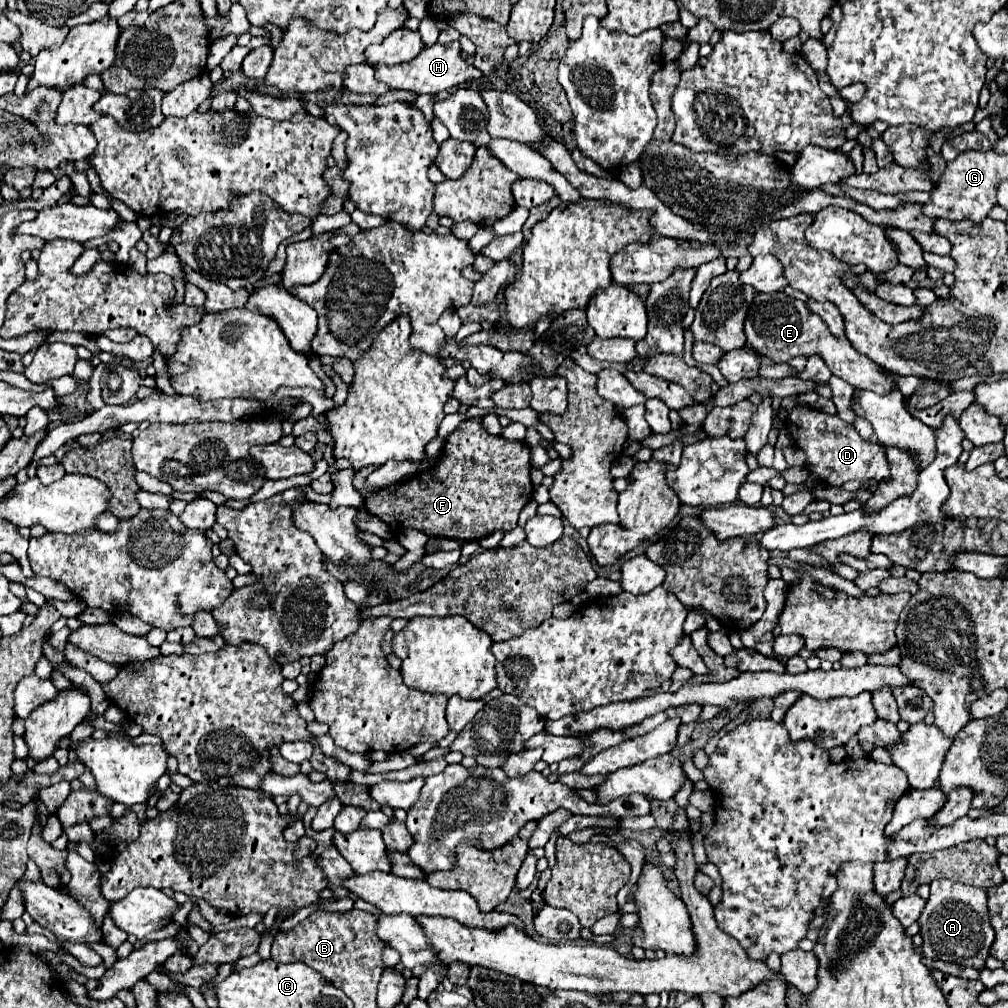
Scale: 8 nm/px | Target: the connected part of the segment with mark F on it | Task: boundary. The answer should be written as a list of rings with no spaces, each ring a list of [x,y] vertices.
[[[478,417],[462,421],[454,433],[448,435],[442,449],[440,461],[434,469],[414,475],[402,483],[386,489],[372,489],[364,481],[370,473],[356,473],[354,487],[364,495],[364,505],[372,515],[380,517],[392,531],[392,535],[402,533],[402,529],[422,529],[428,537],[444,537],[458,541],[478,541],[494,531],[512,531],[518,523],[520,509],[532,499],[534,485],[530,483],[530,449],[520,441],[506,441],[500,435],[490,435]]]

